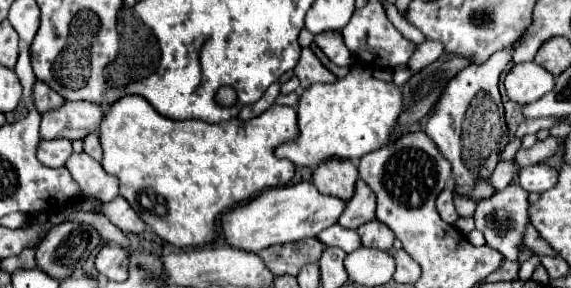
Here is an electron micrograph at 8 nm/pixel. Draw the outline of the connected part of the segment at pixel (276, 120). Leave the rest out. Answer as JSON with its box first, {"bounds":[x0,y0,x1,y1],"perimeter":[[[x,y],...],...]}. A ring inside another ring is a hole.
{"bounds":[100,95,298,247],"perimeter":[[[128,95],[126,99],[120,99],[114,107],[110,107],[110,111],[104,115],[102,123],[100,123],[100,139],[102,139],[102,149],[104,149],[104,157],[102,157],[102,167],[106,173],[116,175],[120,179],[120,195],[130,203],[130,207],[134,207],[136,213],[140,213],[142,221],[146,225],[150,225],[154,229],[154,233],[158,237],[162,237],[164,241],[176,245],[176,247],[206,247],[210,243],[214,243],[216,239],[216,221],[222,213],[234,209],[236,205],[252,199],[252,195],[260,193],[266,187],[278,187],[278,185],[286,185],[292,177],[294,177],[294,163],[290,163],[290,159],[280,159],[274,155],[274,149],[280,143],[290,143],[294,139],[298,139],[298,115],[292,107],[284,107],[284,105],[274,105],[268,111],[264,111],[260,117],[254,117],[250,121],[240,121],[240,119],[230,119],[224,123],[206,123],[206,121],[172,121],[166,119],[162,115],[158,115],[158,111],[154,111],[154,107],[150,107],[148,101],[144,101],[138,95]]]}

